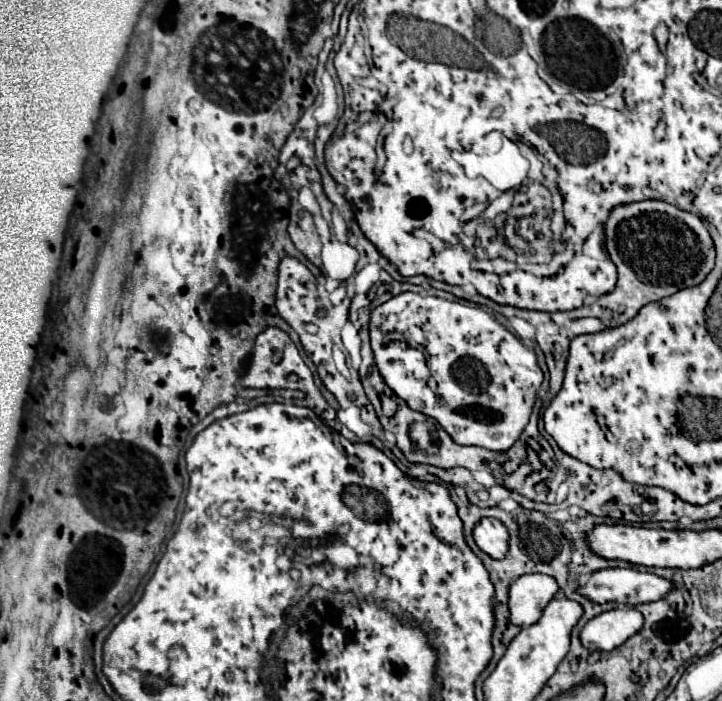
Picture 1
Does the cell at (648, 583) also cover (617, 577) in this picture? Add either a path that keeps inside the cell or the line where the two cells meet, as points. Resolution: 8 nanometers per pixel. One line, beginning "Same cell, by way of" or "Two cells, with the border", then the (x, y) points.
Same cell, by way of (632, 580)

